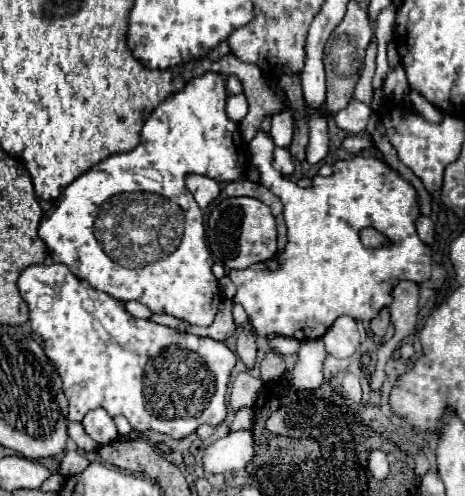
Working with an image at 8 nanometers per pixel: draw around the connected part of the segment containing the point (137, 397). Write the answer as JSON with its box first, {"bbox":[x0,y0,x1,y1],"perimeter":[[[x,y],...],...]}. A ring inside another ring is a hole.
{"bbox":[18,264,236,440],"perimeter":[[[64,264],[24,268],[18,278],[18,290],[28,304],[32,332],[42,336],[44,352],[62,378],[70,422],[82,422],[88,410],[104,408],[112,418],[126,416],[138,432],[154,428],[174,440],[182,440],[198,426],[218,426],[226,418],[224,398],[230,372],[236,366],[236,354],[224,342],[178,332],[150,320],[136,320],[116,298],[76,278]]]}

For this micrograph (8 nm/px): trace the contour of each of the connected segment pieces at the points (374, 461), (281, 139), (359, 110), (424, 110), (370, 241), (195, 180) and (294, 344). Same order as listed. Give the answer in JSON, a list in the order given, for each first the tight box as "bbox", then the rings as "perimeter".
[{"bbox":[368,449,389,480],"perimeter":[[[380,449],[372,450],[370,452],[370,460],[368,460],[368,468],[370,468],[374,478],[384,480],[388,476],[389,470],[388,454]]]},{"bbox":[268,110,294,148],"perimeter":[[[284,110],[282,114],[272,116],[272,128],[268,134],[278,148],[290,148],[292,128],[294,128],[294,122],[290,118],[290,110]]]},{"bbox":[334,100,372,134],"perimeter":[[[352,100],[344,110],[340,110],[334,116],[334,120],[342,130],[346,130],[350,134],[360,134],[360,132],[366,132],[370,116],[372,116],[372,106],[370,104]]]},{"bbox":[410,90,442,122],"perimeter":[[[412,90],[410,92],[410,102],[426,120],[430,120],[430,122],[440,122],[442,120],[442,112],[436,106],[432,106],[420,92]]]},{"bbox":[360,228,390,248],"perimeter":[[[364,228],[360,232],[360,238],[364,242],[366,248],[382,248],[382,246],[390,246],[388,238],[384,234],[380,234],[378,230],[372,230],[372,228]]]},{"bbox":[186,174,220,208],"perimeter":[[[190,174],[186,178],[186,186],[188,190],[192,192],[194,200],[198,202],[200,208],[206,208],[210,202],[214,202],[220,194],[220,186],[212,180],[212,178],[206,178],[206,176],[196,176],[196,174]]]},{"bbox":[270,336,300,354],"perimeter":[[[274,336],[270,338],[270,346],[278,354],[296,354],[300,348],[300,342],[296,338],[284,338],[284,336]]]}]

